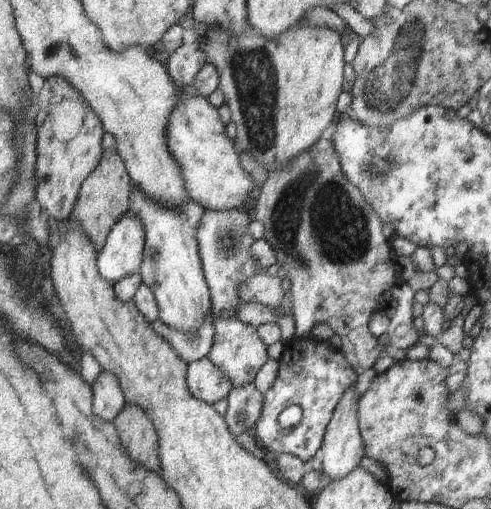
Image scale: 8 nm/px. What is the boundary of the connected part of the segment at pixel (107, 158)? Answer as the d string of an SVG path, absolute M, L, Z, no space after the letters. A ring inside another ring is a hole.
M106 149L102 158L90 176L81 184L81 189L73 206L72 220L76 221L81 230L93 242L96 252L100 252L110 232L111 226L129 210L131 178L125 169L120 155L115 149Z

